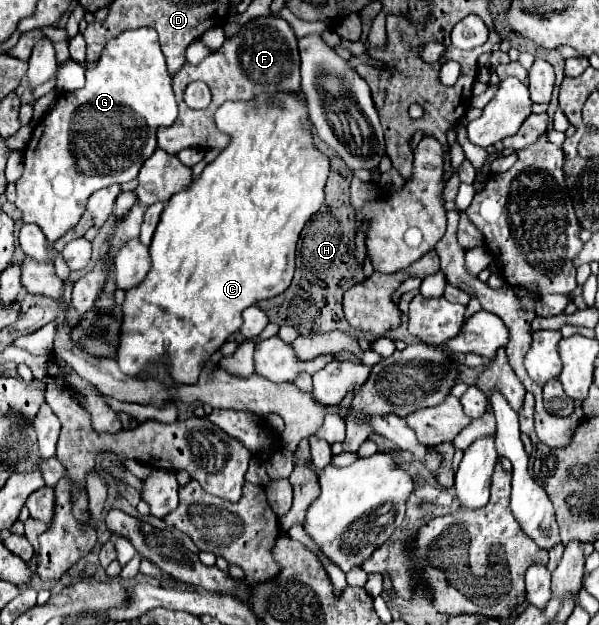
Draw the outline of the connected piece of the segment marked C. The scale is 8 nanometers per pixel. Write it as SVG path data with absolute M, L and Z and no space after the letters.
M299 95L299 101L295 101L295 97L283 97L283 109L275 109L275 105L267 105L267 109L263 109L263 113L251 113L251 105L231 105L231 101L227 101L227 105L221 105L217 109L215 121L217 121L219 129L223 129L223 133L231 133L231 145L227 145L221 151L221 155L205 167L201 177L189 189L173 195L167 201L167 207L161 215L161 221L155 229L155 235L153 235L153 241L149 247L153 269L147 273L147 277L137 287L131 287L125 293L125 301L121 305L121 309L123 309L121 337L119 337L119 347L117 347L115 359L119 363L119 369L129 377L139 377L141 373L147 371L147 365L163 363L167 373L171 373L173 381L195 383L203 365L209 361L209 357L221 349L221 345L229 339L231 333L239 331L243 309L247 309L251 303L257 303L261 299L271 299L271 297L283 293L291 285L293 271L295 271L295 249L297 249L299 233L305 227L305 223L311 219L311 215L317 213L319 207L323 205L323 197L325 197L323 187L329 177L329 161L311 143L311 123L307 117L305 99L301 95Z

